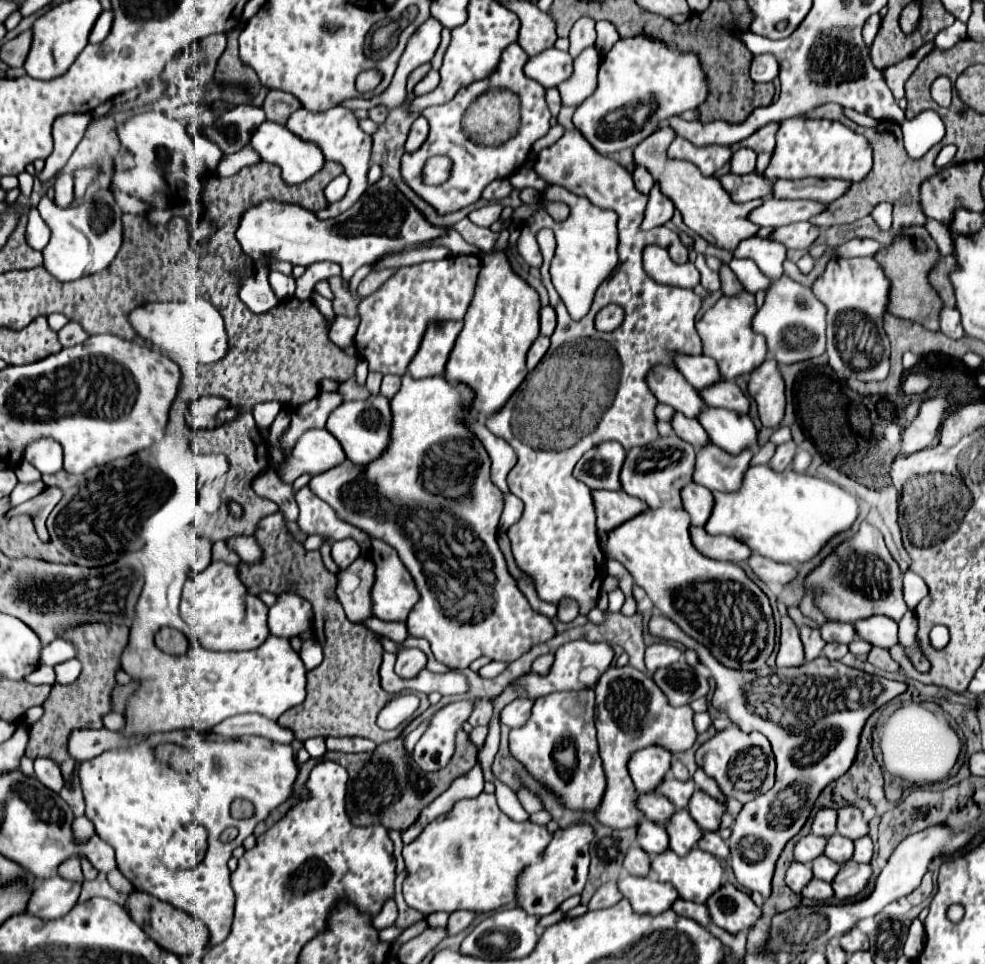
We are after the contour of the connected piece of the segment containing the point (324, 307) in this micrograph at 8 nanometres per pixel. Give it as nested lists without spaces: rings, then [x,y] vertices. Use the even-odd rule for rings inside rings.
[[[313,290],[311,298],[314,301],[315,305],[318,307],[320,312],[325,316],[327,321],[331,323],[335,317],[332,308],[332,301],[326,299],[325,297],[319,295],[316,291]],[[315,298],[315,299],[314,299]]]

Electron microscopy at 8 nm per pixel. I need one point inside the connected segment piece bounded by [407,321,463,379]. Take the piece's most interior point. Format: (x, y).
(429, 361)

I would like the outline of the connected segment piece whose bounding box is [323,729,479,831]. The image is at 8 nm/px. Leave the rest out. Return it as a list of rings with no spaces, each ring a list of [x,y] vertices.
[[[463,729],[457,731],[455,753],[453,753],[451,761],[447,763],[447,767],[443,767],[441,771],[433,771],[433,773],[421,771],[417,767],[417,763],[411,759],[411,753],[405,749],[403,741],[405,741],[405,735],[399,735],[397,739],[379,745],[371,753],[349,755],[349,753],[327,751],[323,755],[323,759],[337,761],[349,773],[347,815],[353,825],[361,827],[361,825],[381,823],[387,829],[405,831],[407,827],[411,827],[417,821],[419,813],[451,785],[453,779],[465,775],[477,763],[479,747],[475,747],[471,743],[469,735]]]

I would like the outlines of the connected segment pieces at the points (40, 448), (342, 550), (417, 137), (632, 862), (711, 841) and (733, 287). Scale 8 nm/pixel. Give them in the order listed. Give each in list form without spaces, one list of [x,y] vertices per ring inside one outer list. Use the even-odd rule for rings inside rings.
[[[37,439],[25,447],[23,457],[41,473],[57,473],[63,469],[63,449],[55,439]]]
[[[347,537],[347,539],[343,539],[343,541],[335,541],[335,543],[331,545],[331,557],[333,557],[333,561],[337,563],[339,571],[347,569],[359,555],[361,555],[361,547],[359,547],[359,543],[357,543],[355,539],[351,539],[351,537]]]
[[[417,117],[411,131],[409,131],[409,137],[407,137],[407,143],[405,143],[405,151],[415,151],[423,145],[423,141],[427,139],[429,135],[429,123],[425,117]]]
[[[631,845],[625,853],[623,859],[623,867],[635,875],[635,877],[647,877],[649,875],[649,865],[651,865],[651,857],[639,847],[639,845]]]
[[[705,831],[703,837],[697,841],[697,847],[703,849],[703,851],[707,851],[707,853],[713,853],[713,855],[719,857],[719,859],[725,859],[725,857],[729,855],[729,847],[727,847],[727,843],[719,837],[717,831]]]
[[[727,263],[719,267],[719,279],[721,279],[721,291],[725,295],[737,295],[739,291],[743,291],[743,285],[735,279],[735,273],[729,269]]]

